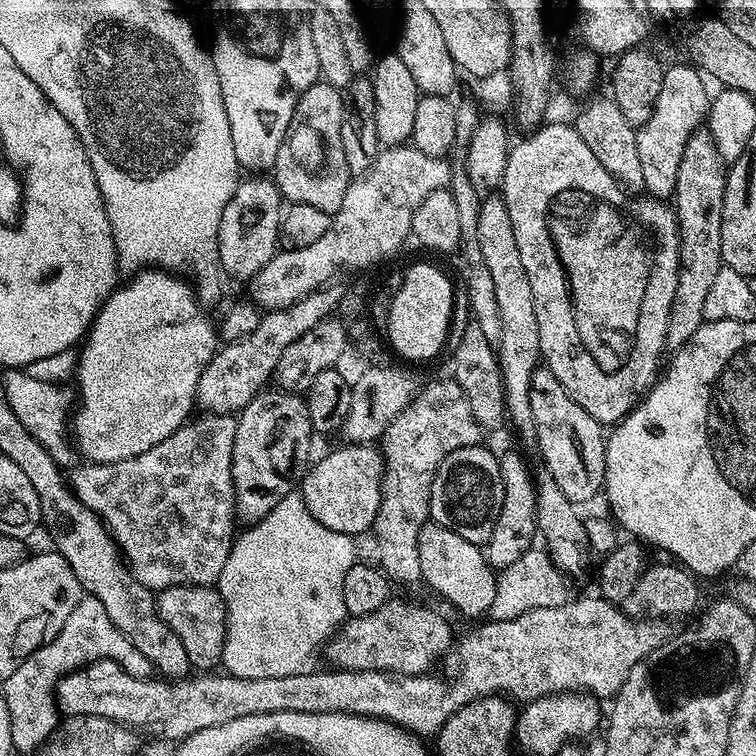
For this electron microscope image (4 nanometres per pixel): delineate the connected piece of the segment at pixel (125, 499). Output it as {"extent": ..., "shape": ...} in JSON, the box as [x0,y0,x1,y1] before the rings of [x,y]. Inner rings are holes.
{"extent":[70,414,238,590],"shape":[[[232,414],[201,417],[184,423],[170,438],[150,446],[142,454],[109,464],[88,462],[83,465],[85,468],[70,476],[72,491],[110,529],[112,539],[130,565],[131,575],[143,588],[163,590],[176,584],[215,585],[232,549],[232,527],[238,524],[236,491],[232,485],[237,417]]]}

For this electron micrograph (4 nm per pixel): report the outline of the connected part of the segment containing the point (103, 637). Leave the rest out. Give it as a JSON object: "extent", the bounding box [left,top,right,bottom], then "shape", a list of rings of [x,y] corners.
{"extent":[2,594,154,753],"shape":[[[88,594],[74,606],[70,618],[66,618],[66,622],[55,635],[41,644],[38,650],[34,650],[34,654],[30,654],[30,658],[26,658],[26,662],[22,662],[22,666],[18,666],[18,670],[14,670],[14,674],[10,674],[10,678],[3,681],[2,698],[6,702],[10,714],[10,738],[13,749],[17,753],[32,751],[35,753],[57,731],[58,719],[56,720],[56,714],[58,715],[58,707],[54,695],[56,684],[69,673],[94,663],[98,659],[112,659],[134,677],[148,678],[154,672],[151,662],[134,647],[129,636],[114,624],[110,614],[106,612],[106,606],[102,606],[102,602],[96,600],[95,596]]]}

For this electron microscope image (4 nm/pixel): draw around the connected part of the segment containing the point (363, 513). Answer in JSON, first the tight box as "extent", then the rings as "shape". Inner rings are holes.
{"extent":[298,442,384,537],"shape":[[[348,442],[337,452],[324,456],[304,476],[304,481],[299,481],[298,492],[303,496],[310,514],[322,522],[330,530],[339,532],[342,536],[359,537],[359,532],[364,532],[373,527],[376,515],[380,509],[380,482],[384,479],[384,458],[380,455],[379,447],[367,448],[364,442]]]}

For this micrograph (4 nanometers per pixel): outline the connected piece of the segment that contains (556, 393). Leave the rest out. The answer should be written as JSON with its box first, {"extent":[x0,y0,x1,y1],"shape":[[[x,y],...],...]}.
{"extent":[530,366,605,502],"shape":[[[538,366],[530,379],[530,405],[536,423],[535,447],[540,448],[543,467],[558,484],[558,490],[573,502],[592,500],[601,495],[604,486],[605,429],[554,378],[547,366]]]}

